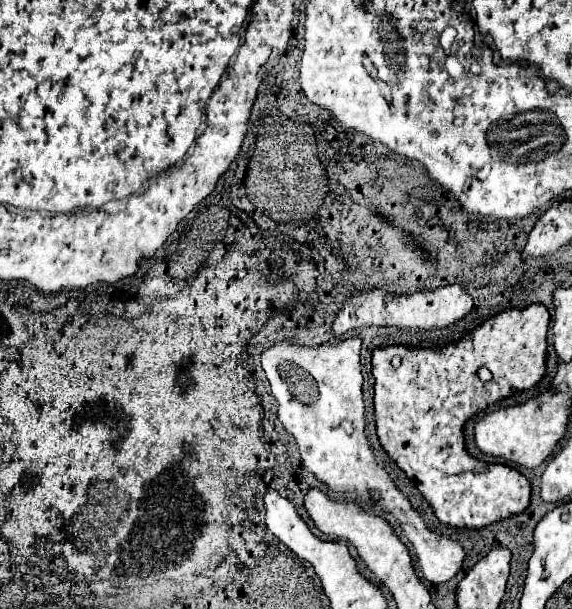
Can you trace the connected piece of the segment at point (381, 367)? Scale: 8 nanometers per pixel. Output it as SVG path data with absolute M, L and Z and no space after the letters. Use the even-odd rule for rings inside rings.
M543 305L503 311L487 319L473 333L443 349L407 349L383 347L373 353L375 377L375 421L377 435L385 453L409 477L421 483L419 491L433 509L433 515L449 527L481 529L491 523L521 515L531 503L531 483L517 469L499 463L483 463L465 449L465 423L485 411L489 405L533 389L547 371L547 327L549 313ZM487 367L493 373L489 383L477 377L477 369Z

